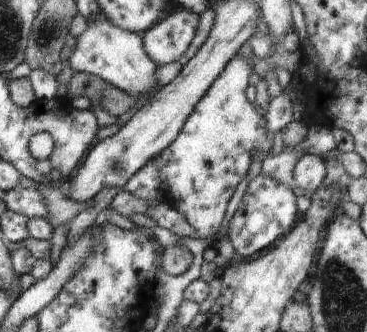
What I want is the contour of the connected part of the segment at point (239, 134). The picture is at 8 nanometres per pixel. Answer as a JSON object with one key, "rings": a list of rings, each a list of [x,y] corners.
{"rings":[[[240,53],[235,56],[199,100],[175,141],[154,158],[161,179],[167,181],[169,185],[168,197],[173,201],[173,207],[185,216],[187,223],[195,229],[197,238],[207,239],[207,237],[217,236],[217,231],[225,217],[227,202],[235,193],[239,182],[246,177],[253,153],[262,159],[265,159],[266,154],[273,155],[273,140],[267,137],[265,115],[245,96],[249,77],[254,72],[254,65],[249,58],[244,58]]]}

